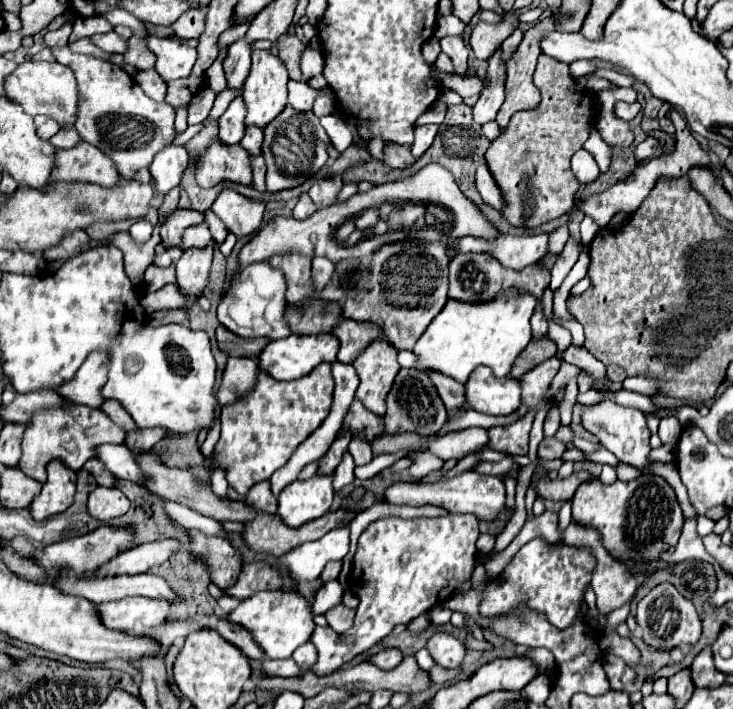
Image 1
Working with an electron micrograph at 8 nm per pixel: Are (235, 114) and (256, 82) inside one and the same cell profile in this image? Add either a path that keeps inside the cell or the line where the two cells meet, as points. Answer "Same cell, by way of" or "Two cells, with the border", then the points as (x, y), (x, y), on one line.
Two cells, with the border (241, 94), (246, 107), (246, 115), (244, 120), (244, 124), (246, 125), (246, 127)

